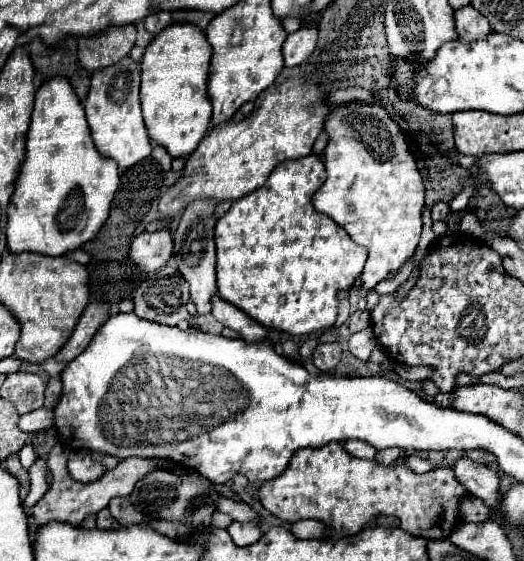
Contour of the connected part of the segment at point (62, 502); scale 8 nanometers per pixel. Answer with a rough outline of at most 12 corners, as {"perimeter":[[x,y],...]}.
{"perimeter":[[66,445],[46,459],[54,481],[32,507],[30,535],[48,521],[80,525],[128,497],[158,459],[128,457],[92,483],[66,471]]}

